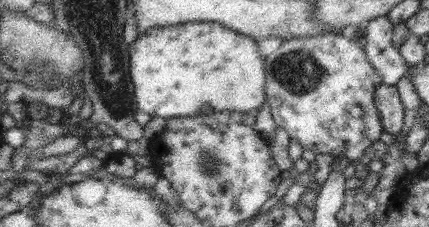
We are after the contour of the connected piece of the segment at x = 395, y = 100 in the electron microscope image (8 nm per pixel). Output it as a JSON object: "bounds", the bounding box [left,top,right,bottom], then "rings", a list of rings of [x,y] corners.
{"bounds":[374,85,404,136],"rings":[[[379,85],[375,87],[374,94],[383,131],[396,136],[402,130],[402,120],[404,120],[404,105],[398,97],[396,86]]]}

